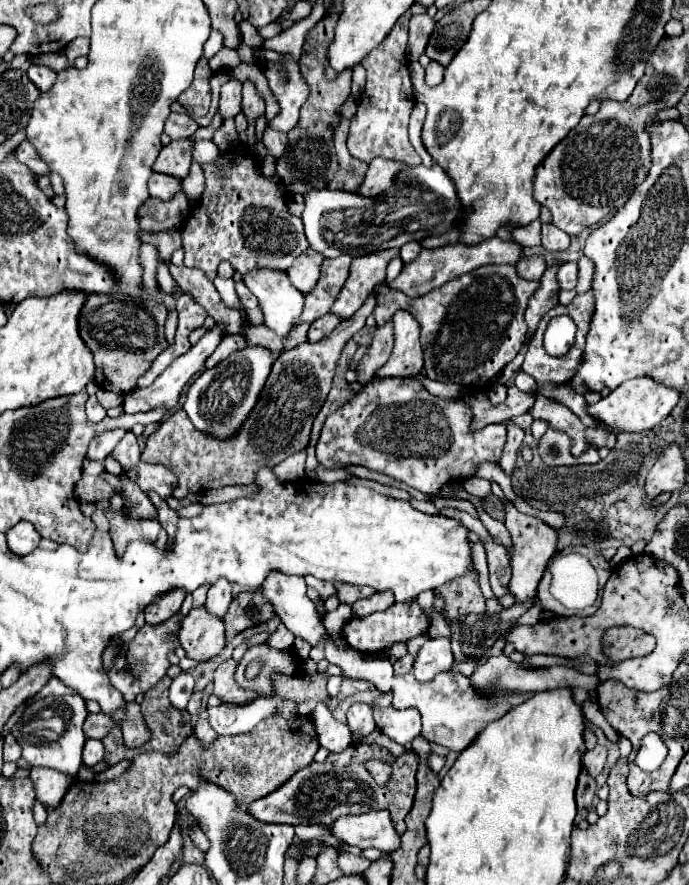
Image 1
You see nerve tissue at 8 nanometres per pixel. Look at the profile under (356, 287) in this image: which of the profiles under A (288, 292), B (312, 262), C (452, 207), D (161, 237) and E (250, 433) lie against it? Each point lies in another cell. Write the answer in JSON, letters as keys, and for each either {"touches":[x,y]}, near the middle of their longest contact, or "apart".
{"A":"apart","B":"apart","C":{"touches":[376,251]},"D":"apart","E":{"touches":[359,307]}}

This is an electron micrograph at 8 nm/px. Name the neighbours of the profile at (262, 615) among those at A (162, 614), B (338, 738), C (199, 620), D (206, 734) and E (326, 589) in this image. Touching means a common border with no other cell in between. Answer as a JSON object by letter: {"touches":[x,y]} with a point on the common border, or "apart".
{"A":"apart","B":"apart","C":{"touches":[224,629]},"D":"apart","E":"apart"}

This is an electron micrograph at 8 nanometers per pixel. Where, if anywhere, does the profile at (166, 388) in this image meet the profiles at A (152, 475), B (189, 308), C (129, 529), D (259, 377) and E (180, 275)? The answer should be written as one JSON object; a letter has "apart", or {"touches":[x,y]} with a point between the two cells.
{"A":"apart","B":{"touches":[164,370]},"C":"apart","D":{"touches":[196,376]},"E":{"touches":[225,324]}}

